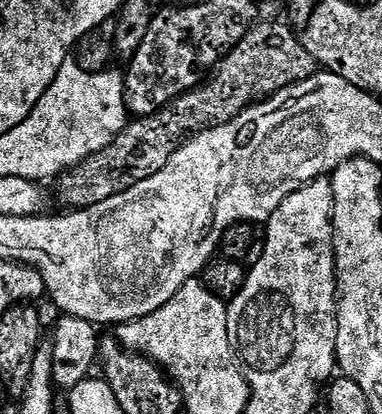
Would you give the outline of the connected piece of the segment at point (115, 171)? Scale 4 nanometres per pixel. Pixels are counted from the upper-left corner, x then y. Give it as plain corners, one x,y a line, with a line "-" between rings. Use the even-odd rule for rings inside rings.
261,20
220,60
207,80
188,93
175,97
169,105
163,105
156,113
129,120
125,129
114,139
114,143
110,143
110,147
98,151
75,169
67,170
58,181
61,203
72,211
89,209
94,207
94,203
106,203
106,199
114,199
114,195
130,191
130,187
142,183
142,179
158,175
158,171
162,171
162,167
170,163
172,156
184,146
189,137
197,137
202,131
213,129
222,123
230,123
230,119
244,112
249,105
262,101
265,97
273,97
279,89
310,79
316,72
318,66
314,55
306,51
303,40
287,24
279,20

